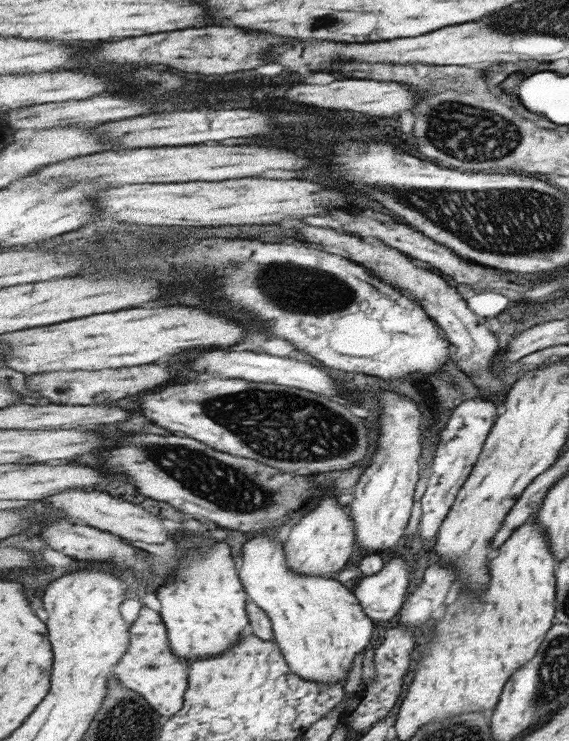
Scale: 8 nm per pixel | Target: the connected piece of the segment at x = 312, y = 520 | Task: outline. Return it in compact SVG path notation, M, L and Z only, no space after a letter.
M334 488L325 491L317 507L305 515L295 525L285 541L285 554L291 572L307 574L307 576L336 576L353 556L353 548L357 543L355 536L355 522L350 516L351 509L342 506L335 498Z

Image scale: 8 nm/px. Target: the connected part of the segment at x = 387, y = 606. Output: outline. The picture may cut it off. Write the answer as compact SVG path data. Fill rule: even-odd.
M393 558L375 576L363 576L353 591L361 606L375 622L389 622L400 614L409 595L409 564Z

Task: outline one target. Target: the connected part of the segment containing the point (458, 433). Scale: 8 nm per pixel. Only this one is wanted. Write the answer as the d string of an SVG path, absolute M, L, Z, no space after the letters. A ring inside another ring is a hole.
M480 396L466 400L453 410L447 428L441 432L441 442L439 442L439 449L432 465L433 473L421 500L420 537L425 542L429 542L433 536L438 536L443 522L455 503L456 496L469 479L474 465L483 453L485 443L497 418L499 418L497 402L487 397Z

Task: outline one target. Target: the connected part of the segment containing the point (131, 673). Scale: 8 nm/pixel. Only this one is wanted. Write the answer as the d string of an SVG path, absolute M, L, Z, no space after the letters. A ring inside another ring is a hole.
M148 607L141 610L141 618L131 628L131 650L123 655L123 662L119 662L119 670L115 670L115 674L125 688L147 698L161 716L169 719L178 714L186 702L191 662L173 652L166 622L161 618L161 612Z

